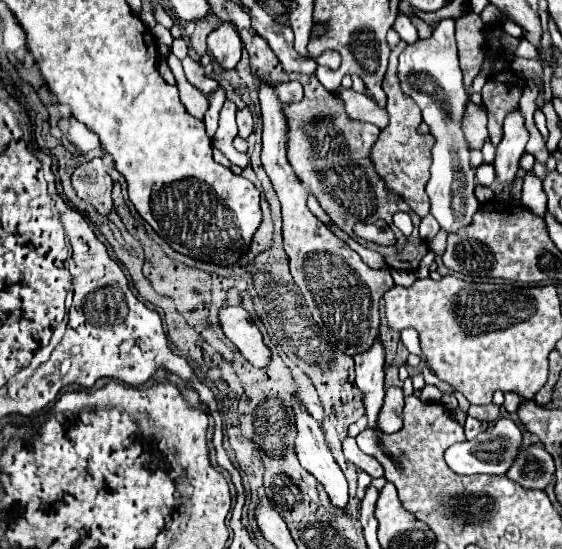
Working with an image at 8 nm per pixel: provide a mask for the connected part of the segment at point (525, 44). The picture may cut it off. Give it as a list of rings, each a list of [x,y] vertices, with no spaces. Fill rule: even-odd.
[[[522,40],[514,54],[516,54],[516,56],[522,56],[522,58],[538,58],[538,50],[536,50],[536,46],[530,44],[528,40]]]

